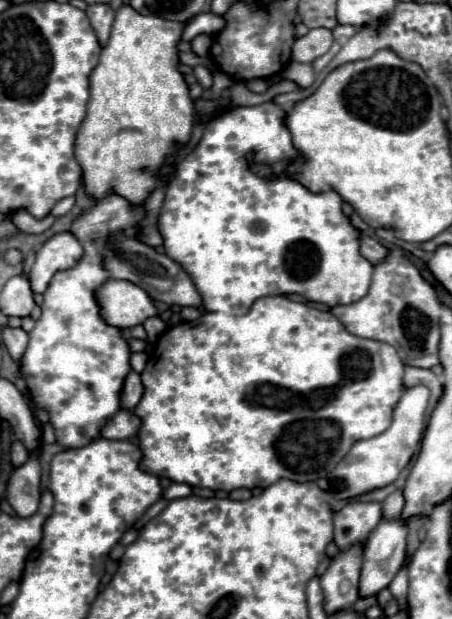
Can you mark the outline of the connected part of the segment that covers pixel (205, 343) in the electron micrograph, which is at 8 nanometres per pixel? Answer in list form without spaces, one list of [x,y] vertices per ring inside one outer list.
[[[262,297],[258,299],[252,309],[246,315],[224,315],[224,313],[204,313],[194,323],[178,323],[176,327],[170,327],[162,333],[158,339],[144,371],[140,373],[144,395],[140,403],[132,409],[132,413],[142,421],[138,429],[140,449],[142,449],[142,461],[140,469],[148,471],[158,477],[168,477],[176,483],[186,483],[192,487],[208,487],[208,489],[254,489],[254,487],[268,487],[280,479],[290,479],[296,483],[308,483],[318,481],[340,459],[350,451],[350,447],[360,439],[370,439],[374,435],[380,435],[388,429],[392,421],[392,409],[398,403],[400,395],[404,393],[404,363],[398,357],[398,351],[382,341],[374,339],[362,339],[344,329],[344,325],[330,313],[320,311],[314,307],[308,307],[298,301],[290,301],[288,297]]]

